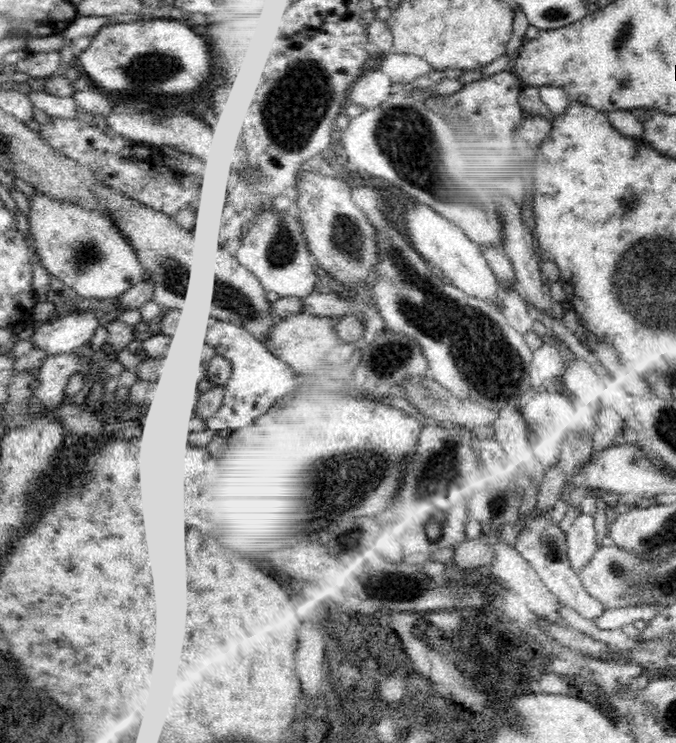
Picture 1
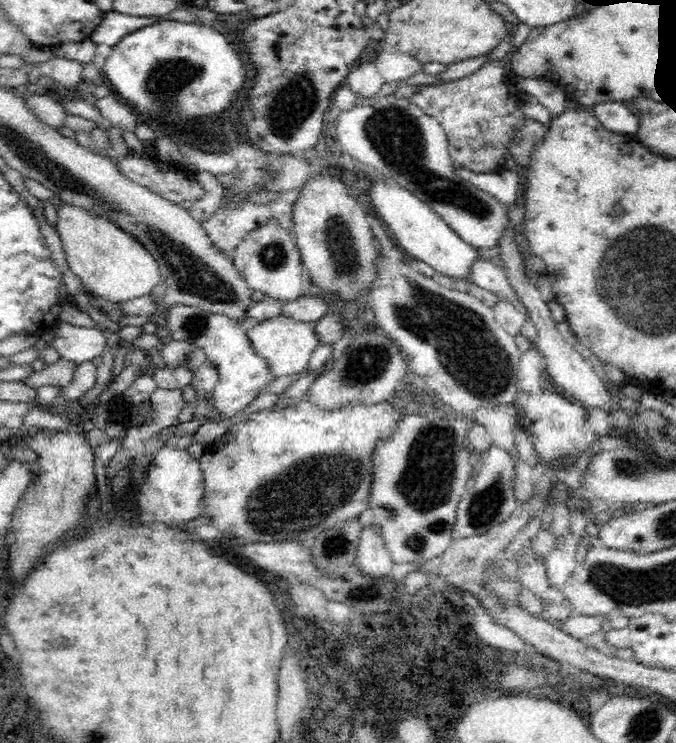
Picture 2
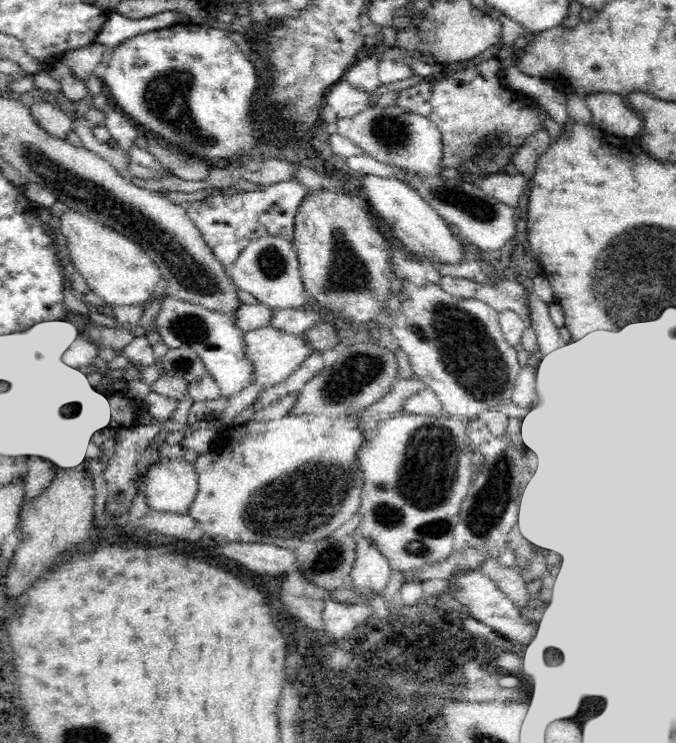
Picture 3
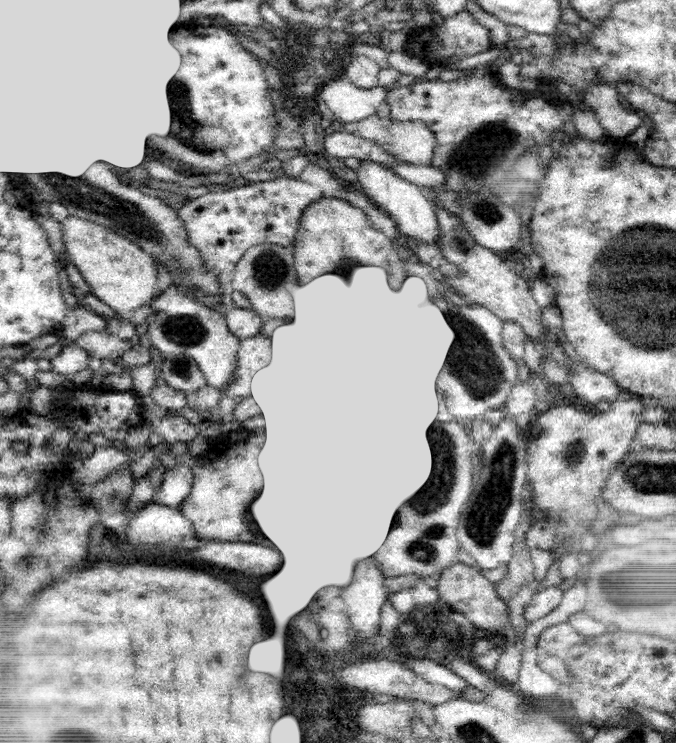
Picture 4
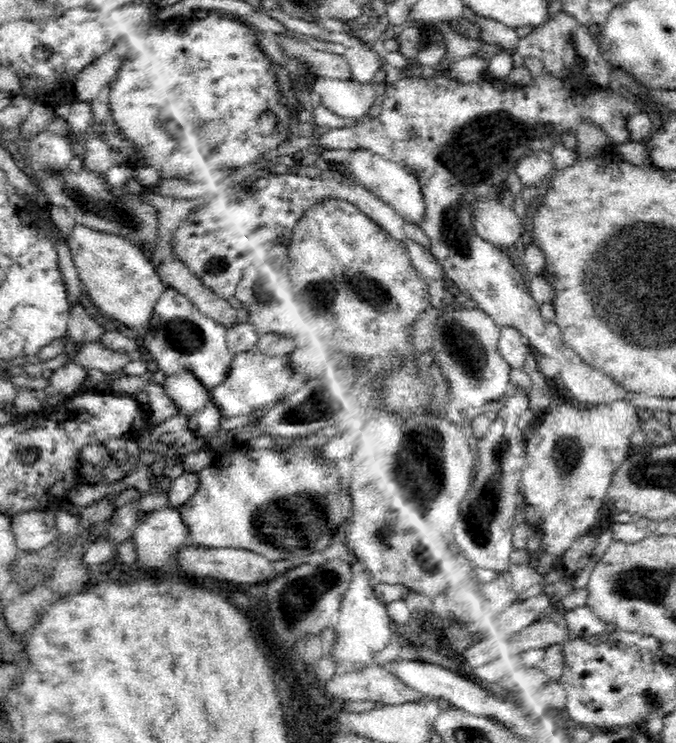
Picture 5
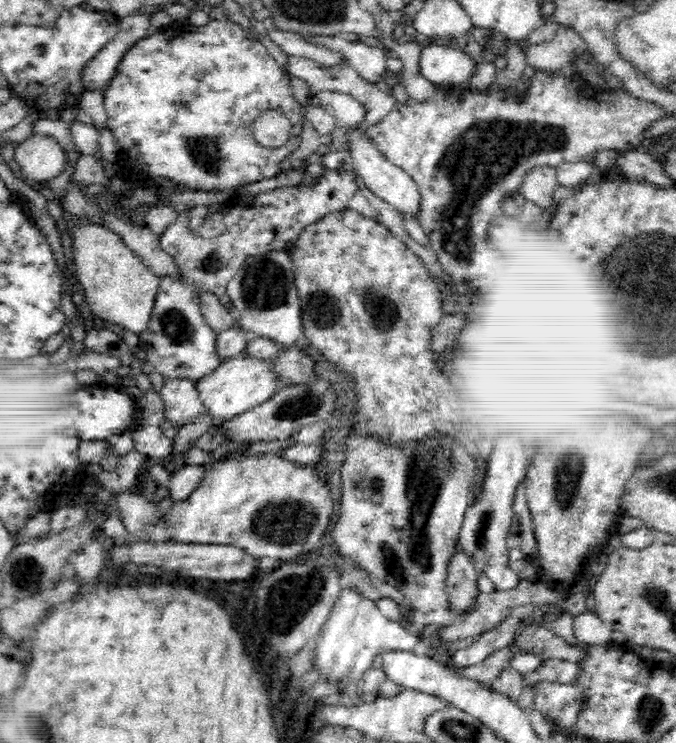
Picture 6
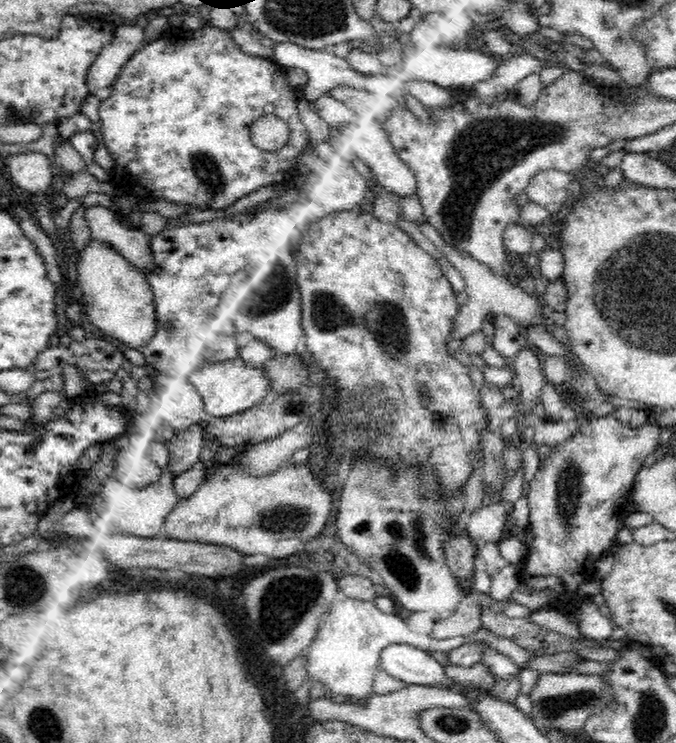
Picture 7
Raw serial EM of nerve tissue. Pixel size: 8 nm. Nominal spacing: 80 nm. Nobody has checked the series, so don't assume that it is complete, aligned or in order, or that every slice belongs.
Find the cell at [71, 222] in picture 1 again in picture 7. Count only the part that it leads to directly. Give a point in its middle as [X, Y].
[119, 301]

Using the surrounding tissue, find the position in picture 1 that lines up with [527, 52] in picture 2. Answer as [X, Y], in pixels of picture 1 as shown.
[534, 57]

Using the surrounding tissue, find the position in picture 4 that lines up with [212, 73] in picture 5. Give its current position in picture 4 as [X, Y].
[216, 79]

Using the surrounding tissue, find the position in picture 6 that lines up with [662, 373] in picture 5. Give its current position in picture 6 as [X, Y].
[666, 379]

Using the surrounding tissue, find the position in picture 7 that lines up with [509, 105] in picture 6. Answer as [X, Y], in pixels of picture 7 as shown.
[512, 100]

